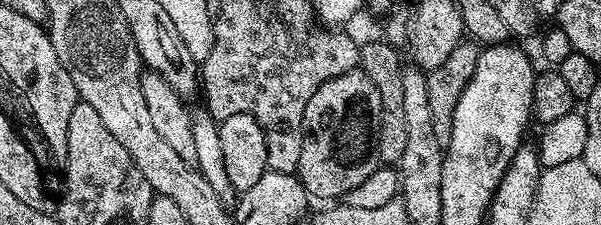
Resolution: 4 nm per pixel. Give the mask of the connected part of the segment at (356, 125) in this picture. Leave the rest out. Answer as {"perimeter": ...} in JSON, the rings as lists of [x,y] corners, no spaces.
{"perimeter":[[[361,68],[329,78],[324,84],[320,84],[320,88],[316,88],[316,92],[312,92],[312,100],[308,100],[308,108],[304,108],[300,164],[296,171],[298,177],[302,179],[302,187],[311,199],[345,199],[346,195],[356,188],[356,184],[364,184],[364,180],[372,176],[372,172],[380,165],[376,153],[379,124],[380,92],[376,92],[376,84],[368,80],[368,76]]]}

